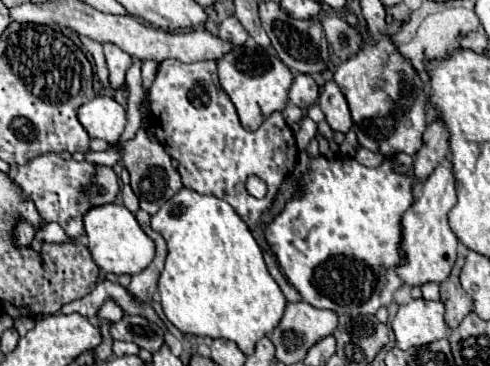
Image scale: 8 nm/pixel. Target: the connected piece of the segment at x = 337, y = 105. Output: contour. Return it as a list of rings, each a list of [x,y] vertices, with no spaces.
[[[330,80],[320,98],[318,98],[318,106],[322,108],[328,124],[332,126],[332,130],[338,132],[348,132],[352,128],[352,118],[350,118],[350,108],[348,102],[342,94],[342,90],[338,88],[338,84],[334,80]]]

